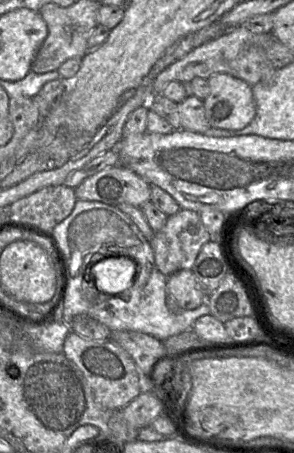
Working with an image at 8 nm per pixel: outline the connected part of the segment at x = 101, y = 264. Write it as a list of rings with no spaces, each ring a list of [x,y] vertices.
[[[114,255],[99,260],[93,267],[86,269],[86,281],[82,283],[82,296],[88,301],[89,292],[98,290],[109,295],[116,295],[129,289],[134,281],[136,268],[128,256]]]

